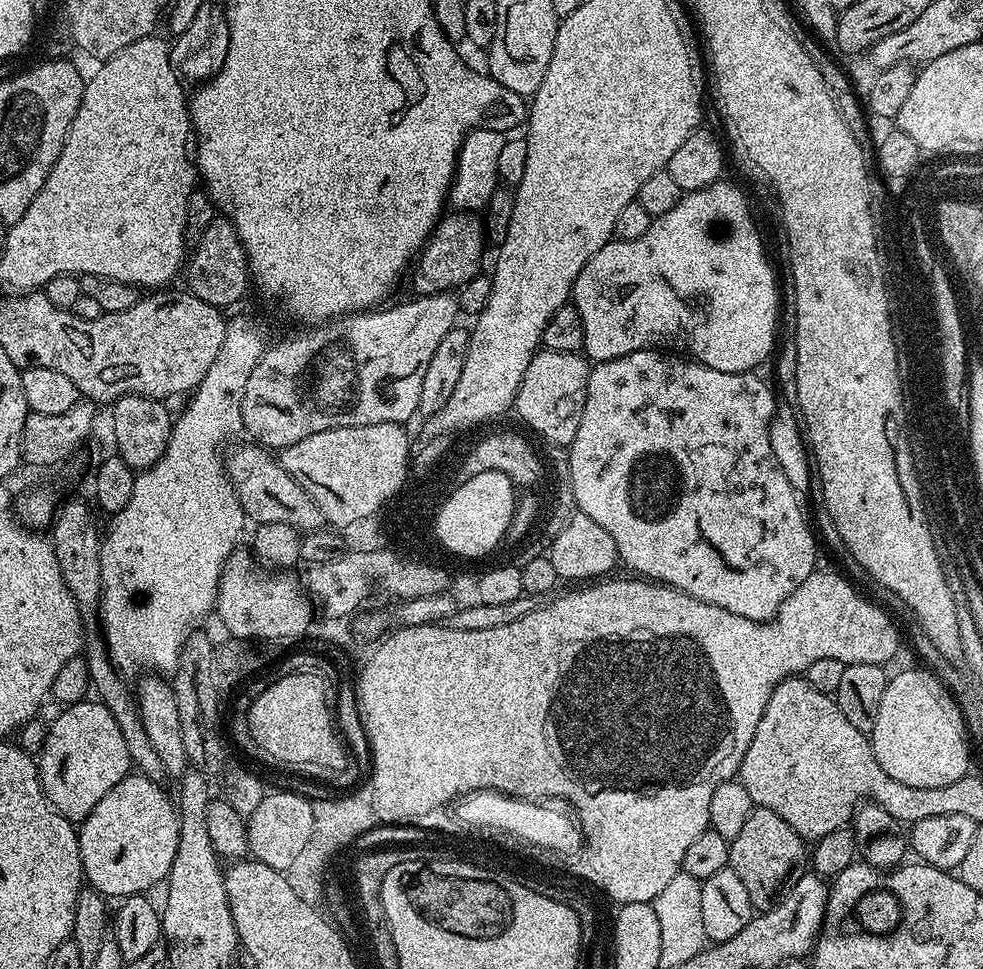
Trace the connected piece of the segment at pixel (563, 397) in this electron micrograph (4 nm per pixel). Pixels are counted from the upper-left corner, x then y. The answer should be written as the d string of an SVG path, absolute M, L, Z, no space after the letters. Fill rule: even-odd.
M537 351L516 395L514 412L517 412L538 435L552 444L571 445L578 434L582 406L586 402L586 386L590 364L580 352Z

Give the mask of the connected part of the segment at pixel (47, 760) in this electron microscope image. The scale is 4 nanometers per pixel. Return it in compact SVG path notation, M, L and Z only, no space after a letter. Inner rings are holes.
M92 698L67 705L47 725L45 744L38 755L40 785L56 811L73 822L82 822L133 771L126 738L106 706Z

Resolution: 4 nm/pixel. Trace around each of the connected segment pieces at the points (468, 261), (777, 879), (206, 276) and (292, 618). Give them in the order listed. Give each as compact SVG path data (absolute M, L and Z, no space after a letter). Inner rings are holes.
M452 210L441 215L411 269L413 293L432 296L435 292L452 292L469 284L474 277L481 275L484 244L486 245L485 221L475 211Z
M755 807L750 818L746 818L743 823L742 830L729 843L728 867L734 870L734 874L738 874L742 886L746 886L746 894L750 894L753 909L763 910L773 907L778 893L785 887L789 877L797 871L796 863L803 856L805 859L806 841L794 830L794 826L789 826L772 810Z
M217 214L200 232L199 240L195 241L190 259L186 264L188 284L193 296L202 298L202 302L210 302L210 306L221 310L228 310L231 304L236 304L244 296L244 291L250 288L250 273L248 259L244 253L242 242L234 230L234 226L223 214Z
M237 550L232 553L232 557L226 562L222 570L222 578L218 586L216 595L215 615L220 615L220 620L224 623L224 628L229 637L237 640L296 640L299 636L309 635L308 627L312 624L312 612L314 605L312 597L306 591L301 577L295 576L292 570L265 570L254 559L251 551Z

